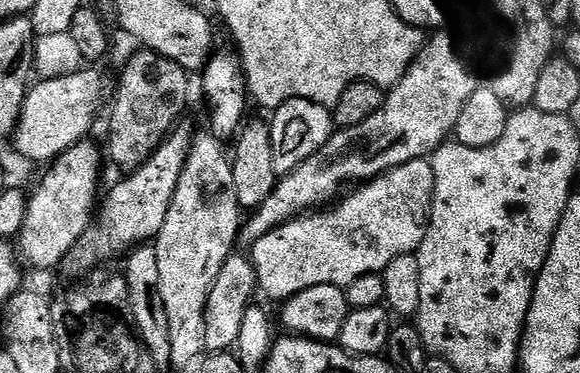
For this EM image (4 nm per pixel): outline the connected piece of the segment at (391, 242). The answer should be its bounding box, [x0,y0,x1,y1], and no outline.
[249,157,435,304]

